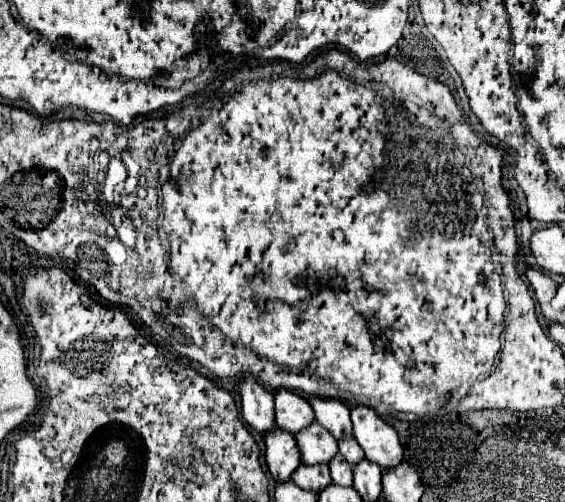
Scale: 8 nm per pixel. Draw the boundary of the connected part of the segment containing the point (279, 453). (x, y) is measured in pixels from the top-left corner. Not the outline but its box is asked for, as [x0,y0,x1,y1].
[266,430,300,482]

